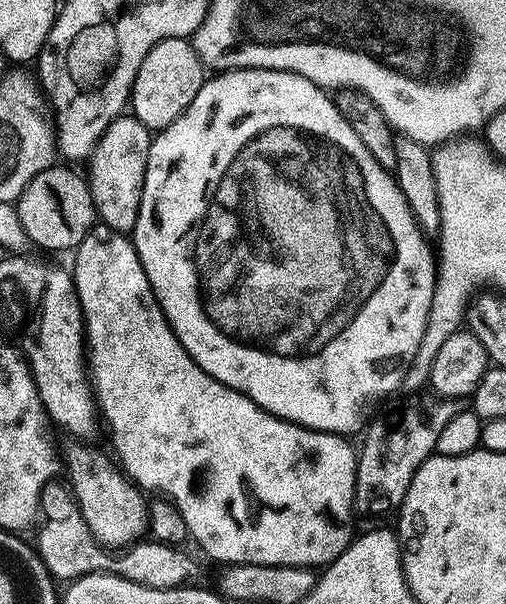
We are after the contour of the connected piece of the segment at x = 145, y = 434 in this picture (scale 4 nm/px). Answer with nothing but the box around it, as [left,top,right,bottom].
[72,222,356,568]

